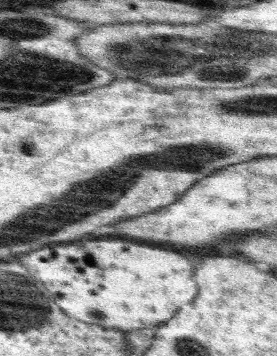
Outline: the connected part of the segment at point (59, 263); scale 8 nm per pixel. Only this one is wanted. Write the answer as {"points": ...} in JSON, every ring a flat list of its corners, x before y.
{"points":[[128,239,48,245,46,249,42,247,18,256,18,263,56,295,56,305,68,317,125,332,150,329,168,321,198,293,198,285,192,279,196,267,184,255]]}

